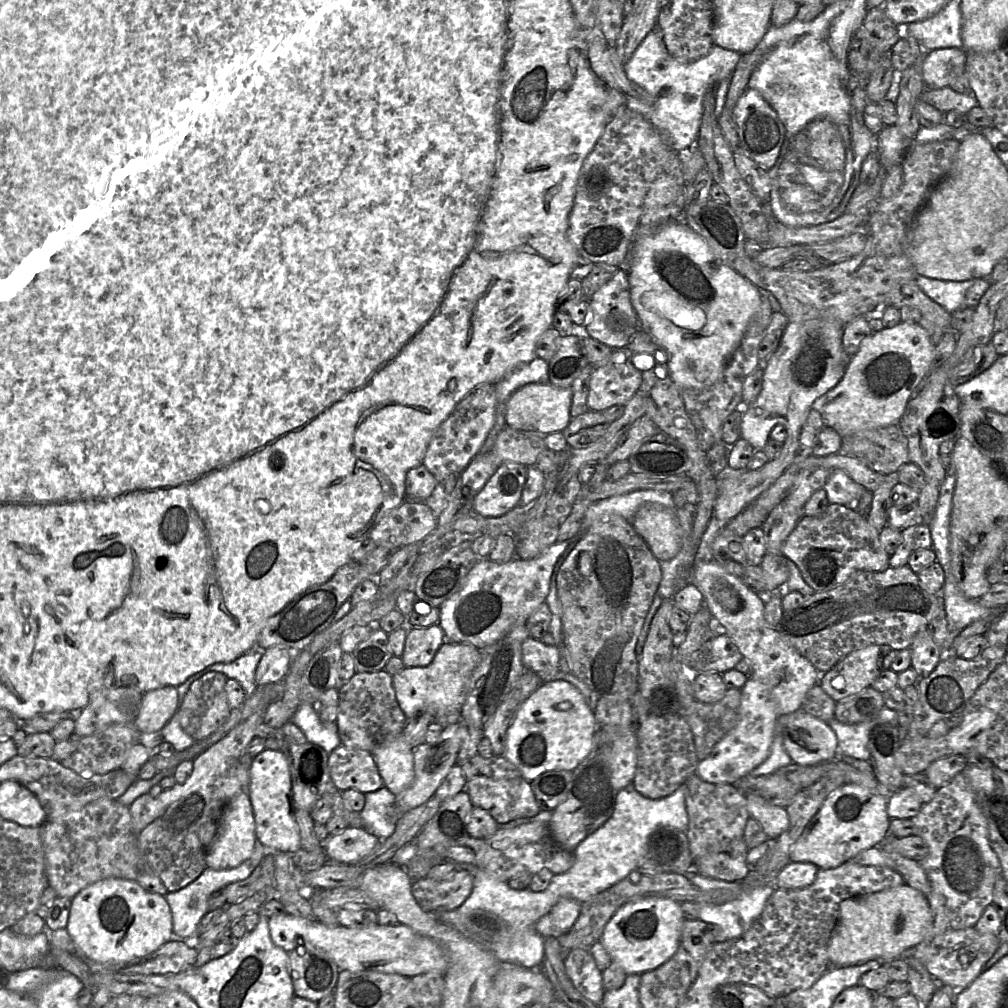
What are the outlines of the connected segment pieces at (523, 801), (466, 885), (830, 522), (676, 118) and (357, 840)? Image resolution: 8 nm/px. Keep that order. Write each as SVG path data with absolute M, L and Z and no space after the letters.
M479 774L467 780L465 790L473 806L488 811L498 824L505 824L518 818L533 817L541 811L530 782L523 777L497 780Z
M460 869L450 880L423 878L412 882L416 902L426 912L446 912L459 908L473 891L474 878L467 869Z
M830 504L818 516L803 516L782 546L782 554L792 560L816 592L825 592L844 583L853 572L879 572L889 567L890 556L883 549L879 532L855 510Z
M655 27L624 62L624 70L629 80L653 96L653 101L649 103L625 96L625 105L647 119L670 150L679 152L696 144L703 119L703 99L712 87L710 85L713 71L704 69L708 66L708 61L714 58L716 46L713 45L709 53L697 61L679 61L670 54L661 32Z
M348 827L337 835L328 835L321 842L331 862L355 864L369 855L380 840L362 828Z

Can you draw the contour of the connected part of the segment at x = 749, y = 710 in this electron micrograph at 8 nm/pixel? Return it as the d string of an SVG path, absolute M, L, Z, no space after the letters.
M748 676L741 691L738 722L713 748L710 755L698 763L696 774L713 784L734 784L747 776L768 757L779 715L768 687Z

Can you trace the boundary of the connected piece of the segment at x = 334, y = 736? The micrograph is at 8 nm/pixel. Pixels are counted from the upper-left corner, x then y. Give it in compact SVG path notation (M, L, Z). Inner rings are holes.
M301 703L291 721L303 731L308 742L324 748L327 753L341 744L336 722L322 722L313 704Z

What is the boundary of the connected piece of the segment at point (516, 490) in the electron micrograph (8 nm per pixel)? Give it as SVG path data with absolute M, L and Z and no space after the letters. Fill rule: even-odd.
M513 462L499 465L475 496L472 509L489 518L501 516L519 505L527 468Z

